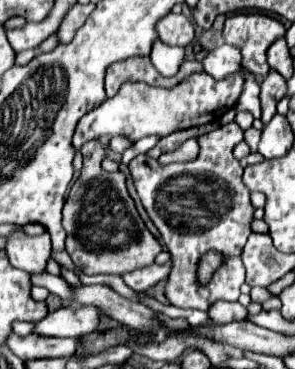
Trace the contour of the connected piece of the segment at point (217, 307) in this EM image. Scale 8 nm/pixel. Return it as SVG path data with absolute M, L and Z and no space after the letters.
M216 301L210 311L208 317L218 321L218 323L228 323L228 321L236 321L236 319L246 319L248 317L248 309L244 305L236 303L228 303L228 301Z

